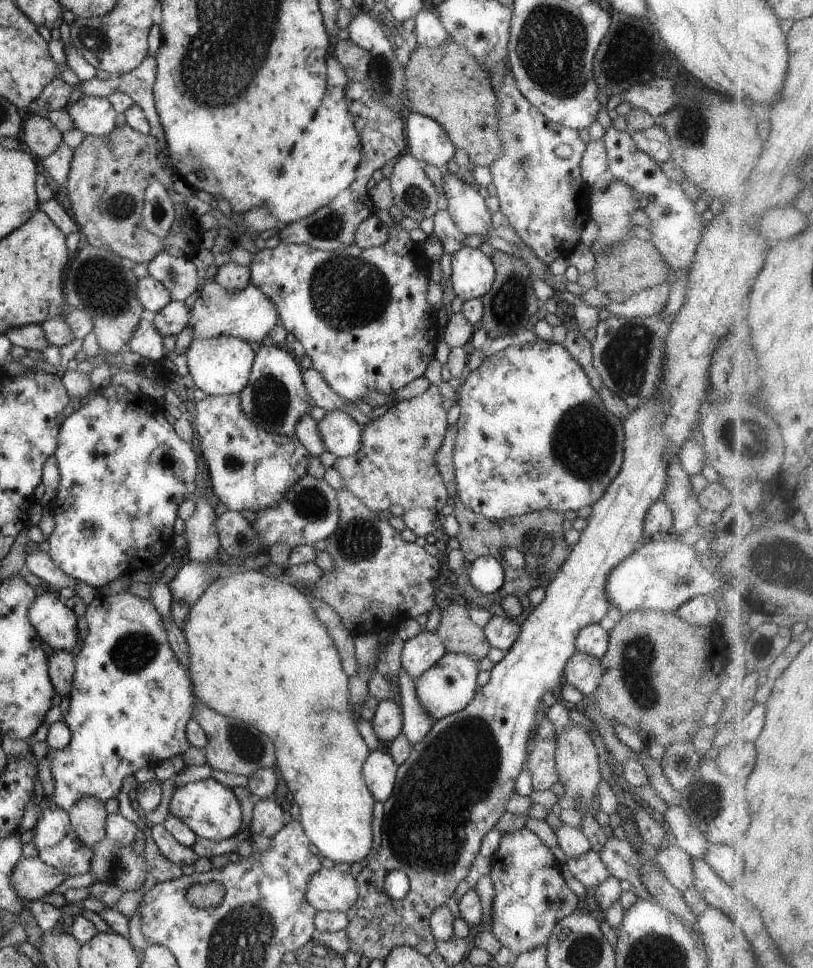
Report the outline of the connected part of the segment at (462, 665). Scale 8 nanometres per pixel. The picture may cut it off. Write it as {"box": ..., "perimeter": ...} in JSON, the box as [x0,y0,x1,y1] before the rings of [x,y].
{"box":[415,653,480,721],"perimeter":[[[446,653],[415,682],[416,698],[434,721],[462,710],[476,694],[480,660],[469,654]]]}

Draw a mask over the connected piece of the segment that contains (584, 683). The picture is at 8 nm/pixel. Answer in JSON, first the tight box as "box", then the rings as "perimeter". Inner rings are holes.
{"box":[564,651,603,695],"perimeter":[[[576,651],[564,669],[564,682],[580,690],[583,695],[591,695],[600,684],[603,668],[599,658]]]}

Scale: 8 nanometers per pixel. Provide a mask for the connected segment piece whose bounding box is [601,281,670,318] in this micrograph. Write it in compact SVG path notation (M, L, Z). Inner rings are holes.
M669 283L654 285L652 288L642 289L638 294L627 296L624 302L612 301L605 307L612 315L621 317L646 318L662 312L669 299Z

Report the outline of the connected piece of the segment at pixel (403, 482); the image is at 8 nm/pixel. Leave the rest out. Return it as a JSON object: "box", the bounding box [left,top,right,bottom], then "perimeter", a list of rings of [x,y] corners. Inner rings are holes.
{"box":[331,383,450,514],"perimeter":[[[432,383],[429,388],[423,393],[416,397],[410,399],[403,399],[401,402],[397,402],[391,408],[389,408],[382,416],[378,418],[368,420],[366,425],[362,425],[361,428],[361,447],[349,457],[342,457],[341,459],[336,459],[334,464],[331,466],[340,474],[342,480],[344,480],[344,486],[342,489],[346,489],[351,492],[356,498],[359,498],[370,510],[380,512],[380,510],[388,510],[390,506],[403,506],[405,510],[423,508],[428,510],[433,510],[434,512],[441,514],[441,509],[450,503],[449,494],[447,492],[447,485],[442,480],[441,474],[437,471],[434,455],[436,451],[441,447],[441,442],[444,440],[445,432],[448,428],[448,419],[446,418],[447,411],[442,406],[443,398],[438,392],[438,384]]]}

